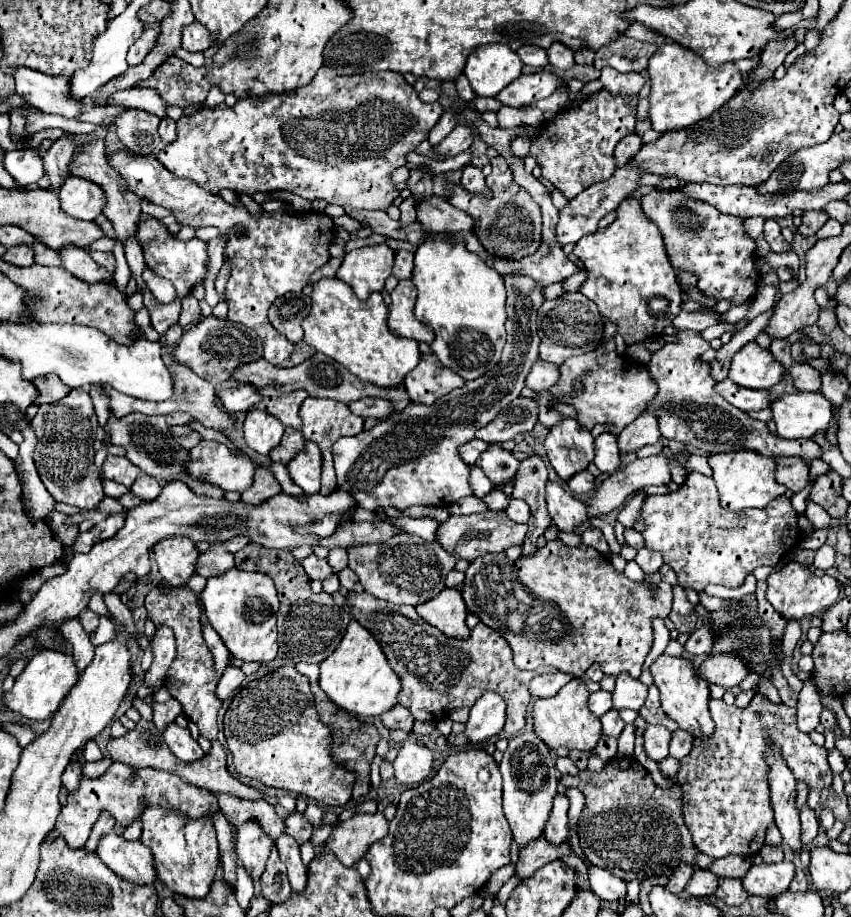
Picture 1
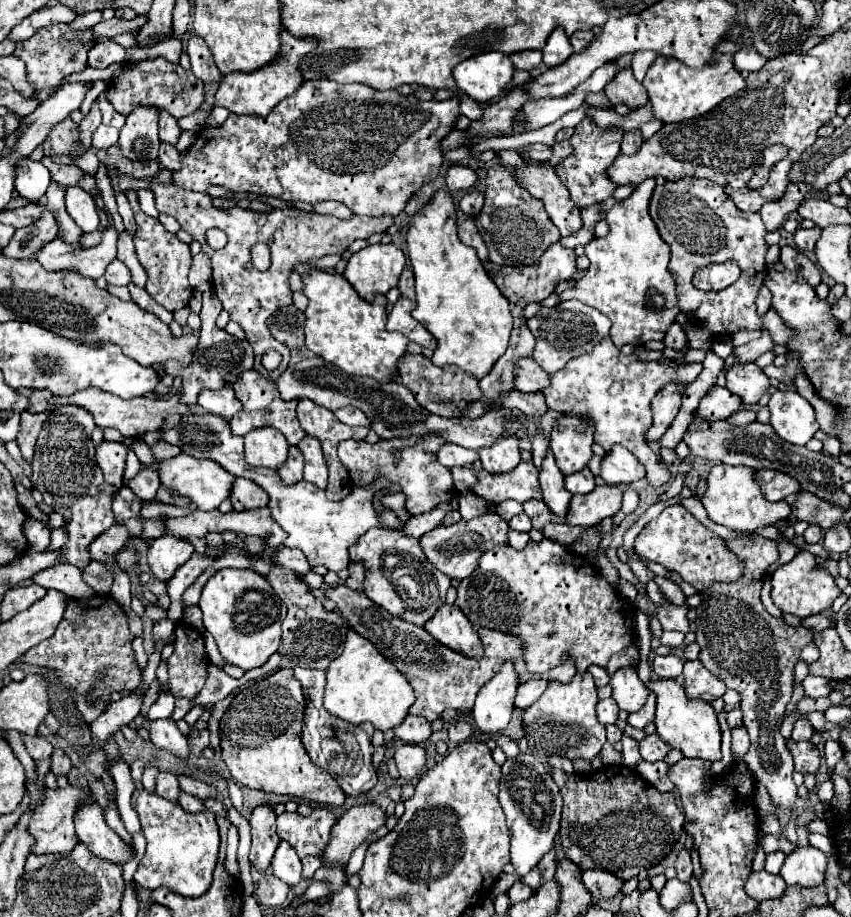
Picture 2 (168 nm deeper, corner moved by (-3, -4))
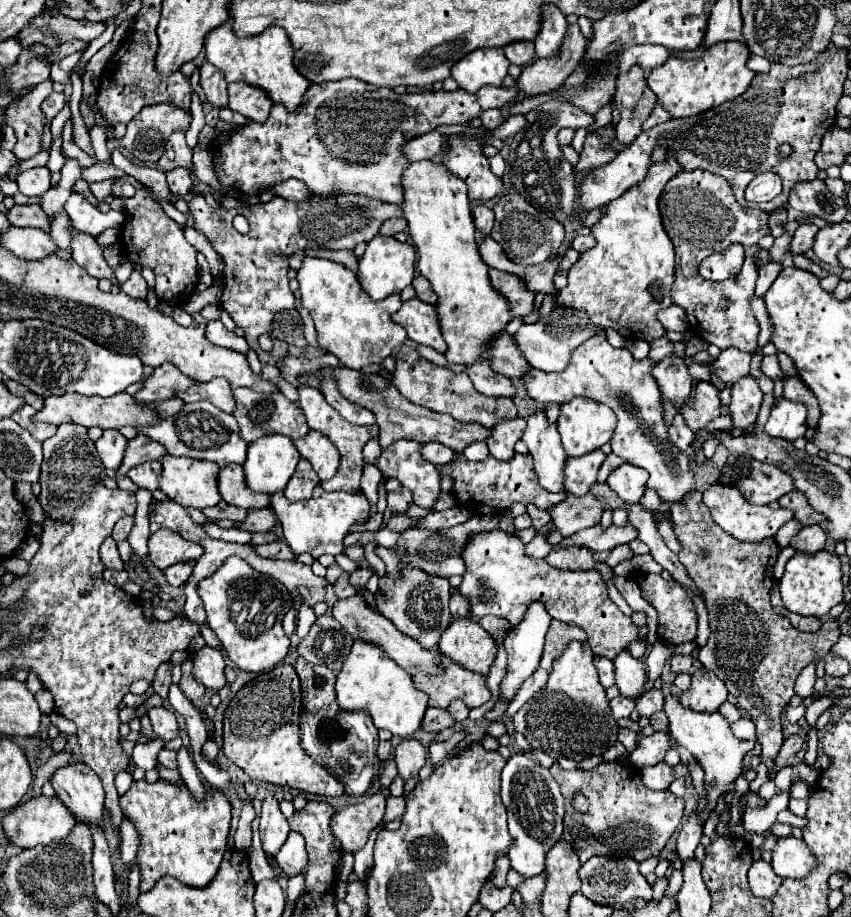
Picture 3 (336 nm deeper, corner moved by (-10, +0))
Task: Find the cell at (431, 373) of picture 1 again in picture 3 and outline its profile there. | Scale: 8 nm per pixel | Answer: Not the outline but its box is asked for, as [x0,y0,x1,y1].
[391,345,517,427]

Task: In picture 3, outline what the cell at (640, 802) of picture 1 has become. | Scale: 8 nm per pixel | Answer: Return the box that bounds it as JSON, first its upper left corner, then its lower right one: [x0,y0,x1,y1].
[551,763,685,863]

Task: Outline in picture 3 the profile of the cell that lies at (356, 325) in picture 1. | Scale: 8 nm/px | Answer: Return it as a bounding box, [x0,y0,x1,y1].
[297,257,407,369]

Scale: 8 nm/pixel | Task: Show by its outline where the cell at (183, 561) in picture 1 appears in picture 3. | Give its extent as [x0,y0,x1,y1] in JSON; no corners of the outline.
[149,529,203,571]

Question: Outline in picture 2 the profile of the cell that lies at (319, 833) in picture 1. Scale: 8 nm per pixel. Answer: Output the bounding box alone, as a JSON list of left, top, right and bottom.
[302,857,324,879]

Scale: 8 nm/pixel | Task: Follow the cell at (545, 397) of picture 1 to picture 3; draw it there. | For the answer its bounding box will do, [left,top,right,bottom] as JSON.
[467,361,517,399]

